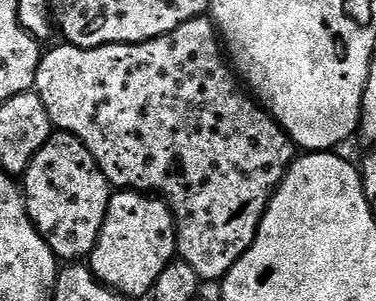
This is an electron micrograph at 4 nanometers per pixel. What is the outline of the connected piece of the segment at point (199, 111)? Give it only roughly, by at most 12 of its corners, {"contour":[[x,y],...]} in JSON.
{"contour":[[214,20],[61,46],[34,90],[221,281],[296,158]]}

